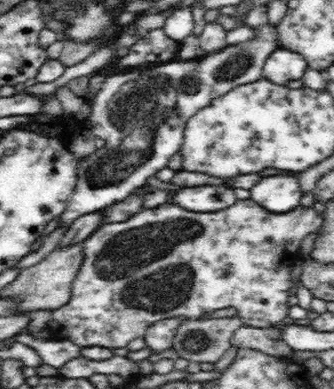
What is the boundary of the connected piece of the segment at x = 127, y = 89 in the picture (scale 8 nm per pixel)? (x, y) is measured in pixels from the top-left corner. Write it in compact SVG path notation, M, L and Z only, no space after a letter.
M268 22L265 26L252 28L252 30L256 37L246 40L246 42L240 42L240 44L234 44L195 59L186 61L175 59L167 63L115 73L103 83L94 104L92 104L92 114L89 117L92 122L91 131L96 137L106 140L106 144L104 148L77 160L76 188L74 188L74 193L70 196L66 208L58 216L56 228L68 230L68 227L79 216L112 206L130 196L140 186L146 185L146 178L150 178L158 170L166 168L166 162L181 150L183 146L182 132L184 132L184 126L190 117L193 117L201 108L208 106L210 101L227 94L230 90L264 79L263 66L266 58L281 48L277 26Z

